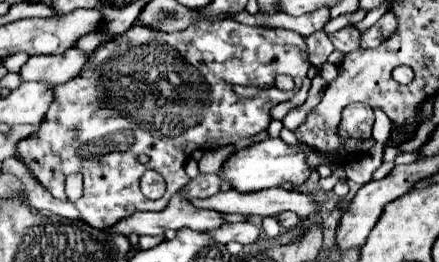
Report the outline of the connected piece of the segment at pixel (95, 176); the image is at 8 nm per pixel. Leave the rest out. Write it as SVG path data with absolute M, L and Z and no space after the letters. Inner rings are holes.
M205 20L203 24L191 26L189 32L191 32L191 30L197 30L197 34L201 34L201 48L195 48L191 40L179 40L179 42L175 42L175 44L169 44L169 36L185 38L187 32L173 32L173 34L169 34L169 32L149 30L149 28L139 26L139 24L135 24L135 26L133 26L131 30L127 30L123 36L119 36L119 40L99 46L99 48L91 54L89 62L85 64L85 68L81 70L79 76L75 76L73 80L69 80L69 82L57 86L57 90L55 90L55 100L53 100L53 104L51 104L51 108L49 108L49 112L47 112L47 116L45 116L45 120L43 120L43 124L41 124L41 130L39 130L35 136L31 136L31 138L27 138L27 140L23 140L23 142L19 144L21 160L33 170L33 174L39 178L39 182L41 182L55 198L59 198L59 200L67 200L67 196L65 196L65 176L71 174L71 172L81 172L81 174L83 174L83 178L85 178L85 188L83 188L83 196L77 200L77 210L81 212L83 220L89 222L89 226L93 226L93 228L109 228L109 226L115 226L121 218L129 218L129 214L133 214L133 212L145 212L145 210L159 212L159 210L163 210L163 208L167 206L169 198L171 198L175 192L179 192L179 190L189 182L189 176L185 174L183 168L185 168L185 162L191 158L191 154L193 154L195 150L217 150L217 148L221 148L221 146L239 142L241 138L251 138L253 134L265 130L265 128L269 126L269 122L271 122L271 114L269 114L271 106L291 100L291 98L299 92L301 82L303 82L303 78L307 76L309 60L307 60L307 44L305 44L305 38L303 38L301 34L293 34L291 30L245 26L245 24L239 24L239 22L235 22L235 20L215 20L215 22ZM169 60L191 60L191 62L187 62L187 64L191 64L191 66L195 68L195 72L169 74ZM279 72L281 72L281 74L289 74L289 76L295 78L295 88L293 88L293 90L283 92L283 90L277 90L277 88L275 88L275 76L277 76ZM235 84L241 84L241 86L257 86L257 88L261 88L261 92L259 92L257 96L253 96L253 98L237 96L237 94L233 92L233 86L235 86ZM137 154L149 154L149 162L147 162L147 164L139 164L139 162L135 160ZM145 170L155 170L155 172L163 174L163 178L167 180L167 192L165 192L163 198L159 198L159 200L147 200L147 198L143 196L143 192L139 190L139 178L143 176Z

